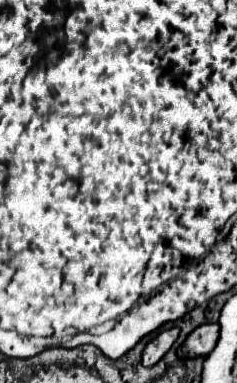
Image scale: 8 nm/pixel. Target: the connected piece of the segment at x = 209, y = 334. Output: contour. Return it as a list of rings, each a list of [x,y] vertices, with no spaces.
[[[204,323],[200,327],[196,327],[186,341],[180,345],[178,355],[182,359],[190,359],[190,357],[204,357],[208,351],[212,351],[216,347],[218,341],[218,323]]]

